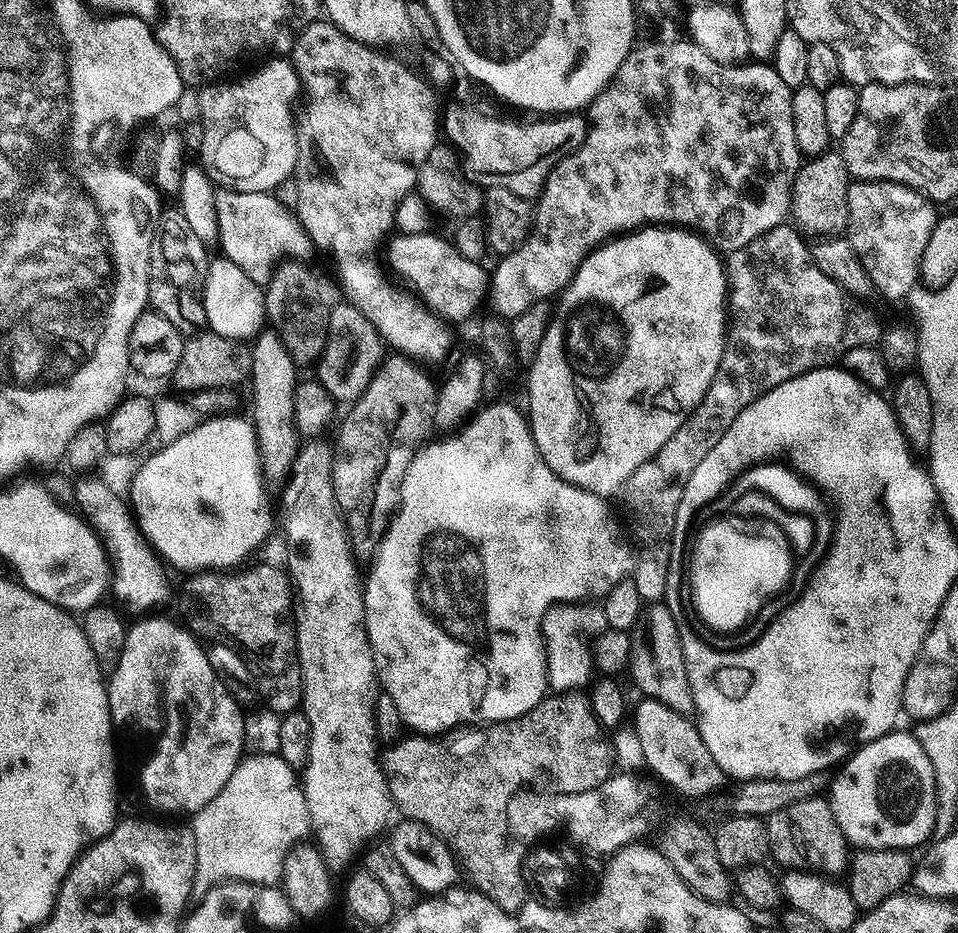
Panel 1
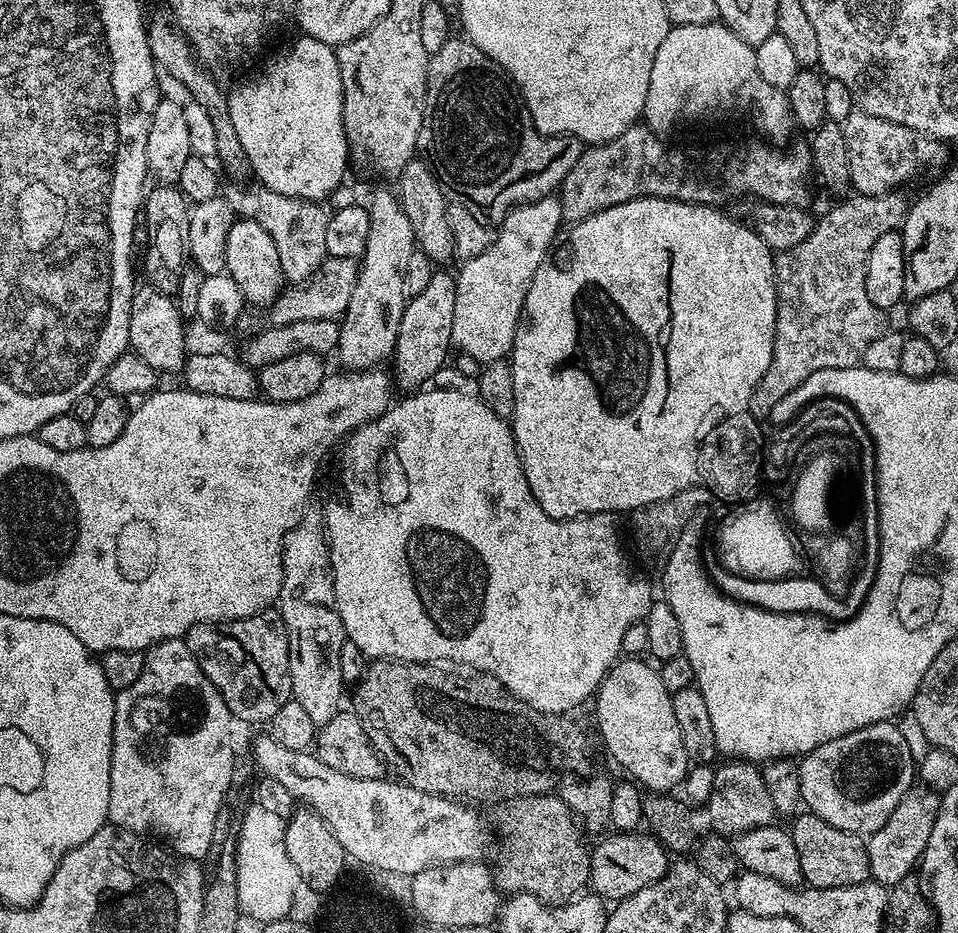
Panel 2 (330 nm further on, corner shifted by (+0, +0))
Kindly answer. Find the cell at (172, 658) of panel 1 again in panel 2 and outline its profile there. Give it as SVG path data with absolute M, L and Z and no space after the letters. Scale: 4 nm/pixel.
M183 639L163 640L147 649L144 657L144 669L138 674L138 680L132 686L126 686L115 693L114 730L112 731L112 761L110 762L110 806L108 819L117 828L124 828L128 832L144 834L149 828L156 836L161 836L163 843L177 856L184 856L187 860L203 861L208 851L213 851L212 837L214 835L214 818L218 808L226 804L224 795L232 784L232 771L236 768L236 752L232 749L232 726L234 719L223 701L222 694L206 678L206 674L199 669L198 662L191 656Z

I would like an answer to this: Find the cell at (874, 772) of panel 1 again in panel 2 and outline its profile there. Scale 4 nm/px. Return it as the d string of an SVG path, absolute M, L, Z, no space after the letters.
M881 722L820 744L799 761L798 775L798 796L808 803L807 811L838 830L871 834L890 818L899 800L913 786L914 757L899 727Z

